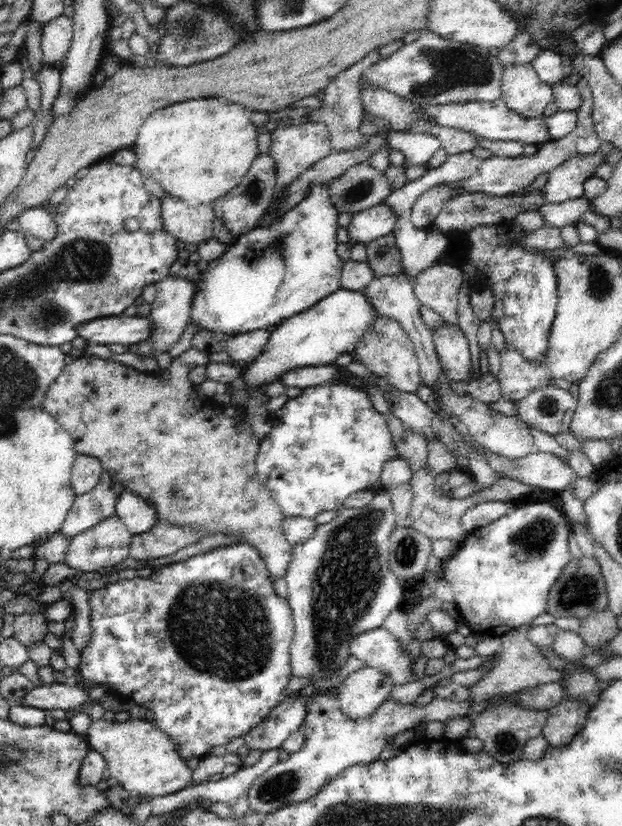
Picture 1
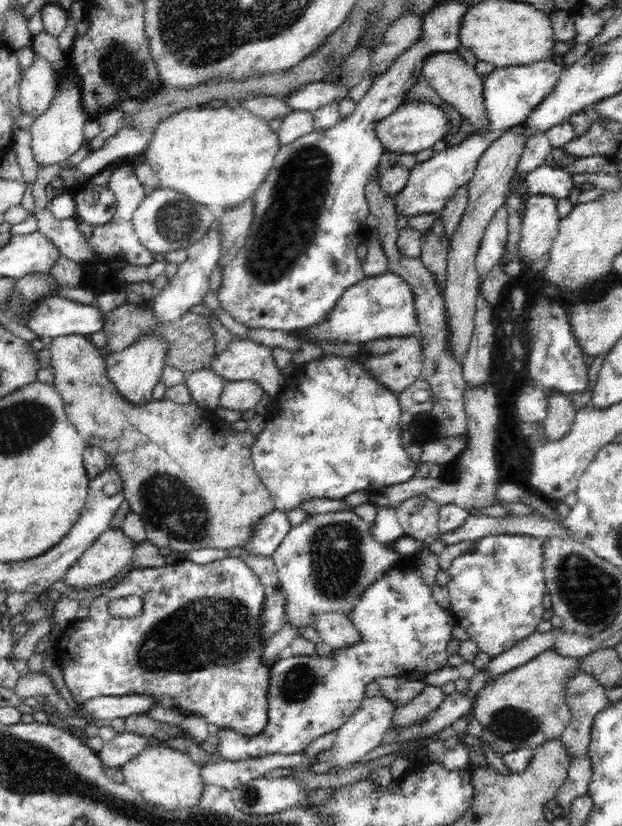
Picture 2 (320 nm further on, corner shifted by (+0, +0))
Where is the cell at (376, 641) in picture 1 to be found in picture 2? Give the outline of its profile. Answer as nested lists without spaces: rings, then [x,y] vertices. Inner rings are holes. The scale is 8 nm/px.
[[[318,613],[313,620],[315,620],[315,630],[322,638],[322,642],[334,649],[352,646],[361,637],[349,617],[342,613]]]

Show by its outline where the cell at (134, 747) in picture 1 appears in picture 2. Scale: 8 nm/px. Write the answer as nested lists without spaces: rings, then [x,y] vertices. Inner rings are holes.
[[[157,741],[124,763],[120,770],[125,783],[139,793],[148,805],[162,809],[183,810],[198,807],[205,792],[201,767],[194,763],[188,754],[173,747],[164,747],[163,743],[157,745]]]

